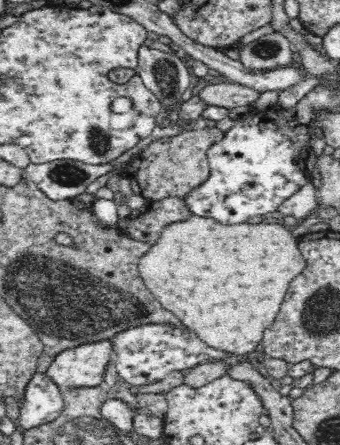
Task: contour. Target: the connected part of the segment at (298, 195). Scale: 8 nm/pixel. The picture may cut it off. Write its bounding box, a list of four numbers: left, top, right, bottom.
[277,177,318,221]

